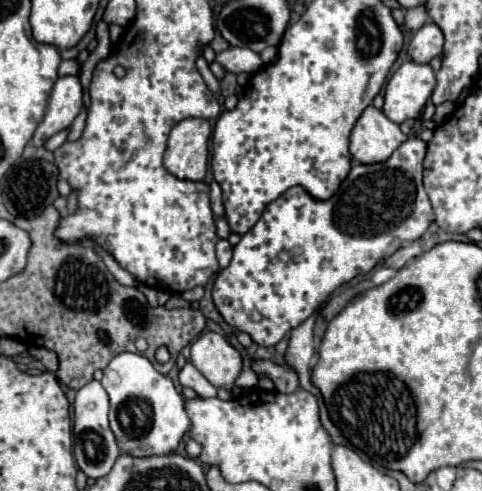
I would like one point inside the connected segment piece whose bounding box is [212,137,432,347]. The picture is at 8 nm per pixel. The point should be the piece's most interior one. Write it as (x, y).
(301, 249)

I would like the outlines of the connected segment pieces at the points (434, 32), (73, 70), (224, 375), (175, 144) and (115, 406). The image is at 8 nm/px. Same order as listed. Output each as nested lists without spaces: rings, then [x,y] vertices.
[[[426,23],[422,29],[418,29],[408,45],[408,55],[416,63],[430,63],[434,57],[442,55],[444,35],[434,23]]]
[[[78,59],[62,61],[60,63],[60,69],[58,69],[58,75],[78,75],[80,73],[80,67],[82,67],[82,63]]]
[[[202,333],[192,343],[192,365],[216,387],[232,389],[242,373],[240,353],[218,333]]]
[[[184,119],[174,125],[164,153],[164,167],[178,179],[202,181],[208,169],[208,139],[212,127],[206,119]]]
[[[120,353],[104,369],[104,377],[102,377],[100,383],[110,397],[110,429],[116,435],[118,447],[120,445],[130,445],[130,449],[126,453],[132,455],[132,457],[170,455],[178,449],[184,433],[190,429],[190,419],[188,419],[186,409],[184,409],[184,397],[176,391],[170,377],[158,373],[152,367],[152,363],[140,353]]]

